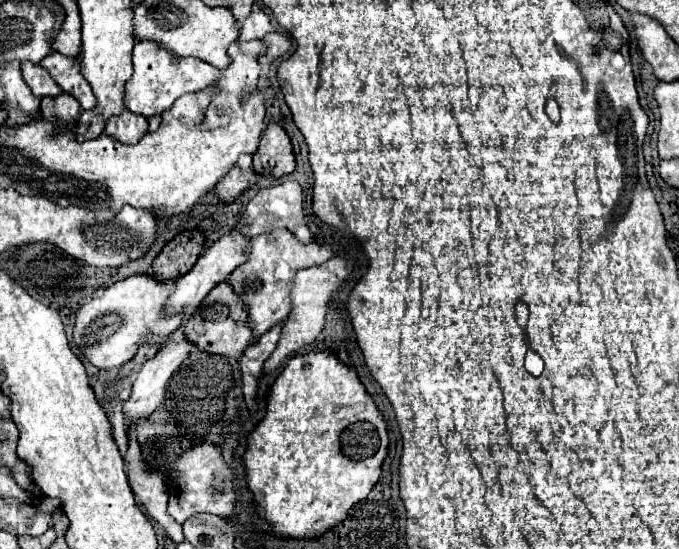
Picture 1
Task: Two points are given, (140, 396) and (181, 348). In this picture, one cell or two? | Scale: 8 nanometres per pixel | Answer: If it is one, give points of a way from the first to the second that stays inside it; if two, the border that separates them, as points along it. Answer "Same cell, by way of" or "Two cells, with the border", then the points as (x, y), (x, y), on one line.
Same cell, by way of (164, 372)

